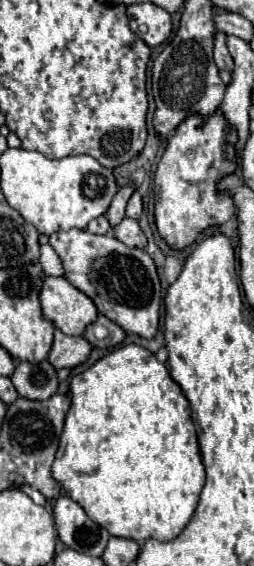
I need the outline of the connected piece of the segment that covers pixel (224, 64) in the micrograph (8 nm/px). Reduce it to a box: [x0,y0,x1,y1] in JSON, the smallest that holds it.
[214,32,234,72]

